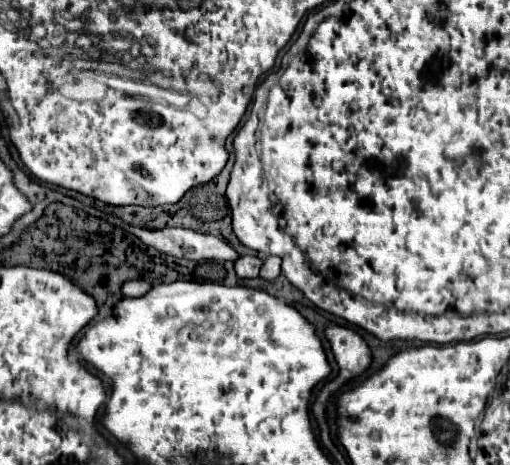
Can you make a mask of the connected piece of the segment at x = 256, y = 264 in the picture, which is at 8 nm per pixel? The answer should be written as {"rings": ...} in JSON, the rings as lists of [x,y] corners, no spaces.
{"rings":[[[246,255],[246,257],[240,257],[234,265],[236,265],[236,275],[238,277],[242,277],[242,279],[254,279],[254,277],[258,277],[258,271],[262,267],[262,259]]]}

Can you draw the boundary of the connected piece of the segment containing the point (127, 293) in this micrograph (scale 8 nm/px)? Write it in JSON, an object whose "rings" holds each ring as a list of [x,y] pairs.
{"rings":[[[144,279],[140,281],[126,281],[124,283],[124,297],[142,297],[152,289],[152,285]]]}

